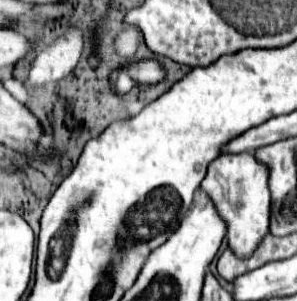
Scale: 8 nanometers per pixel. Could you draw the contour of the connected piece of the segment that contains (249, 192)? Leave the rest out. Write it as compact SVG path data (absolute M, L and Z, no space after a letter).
M253 152L221 154L209 164L200 188L211 196L217 214L223 218L227 226L227 242L233 254L237 258L249 258L269 234L269 168L259 162Z

